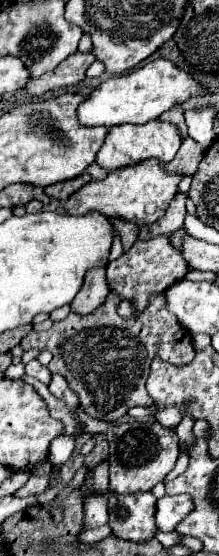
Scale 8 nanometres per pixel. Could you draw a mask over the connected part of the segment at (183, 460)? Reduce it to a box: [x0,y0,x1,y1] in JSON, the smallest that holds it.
[164,452,189,481]

